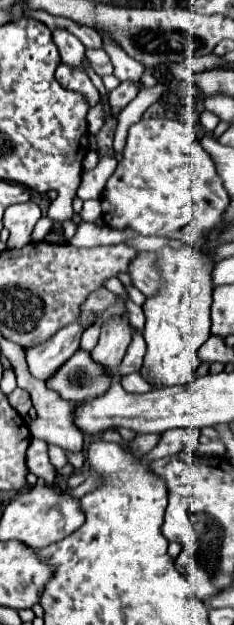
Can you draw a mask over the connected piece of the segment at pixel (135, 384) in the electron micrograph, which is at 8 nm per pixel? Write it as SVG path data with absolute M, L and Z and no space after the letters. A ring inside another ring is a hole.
M133 373L133 375L123 377L121 385L123 385L123 389L127 393L145 393L145 391L151 391L151 385L141 377L141 373Z

